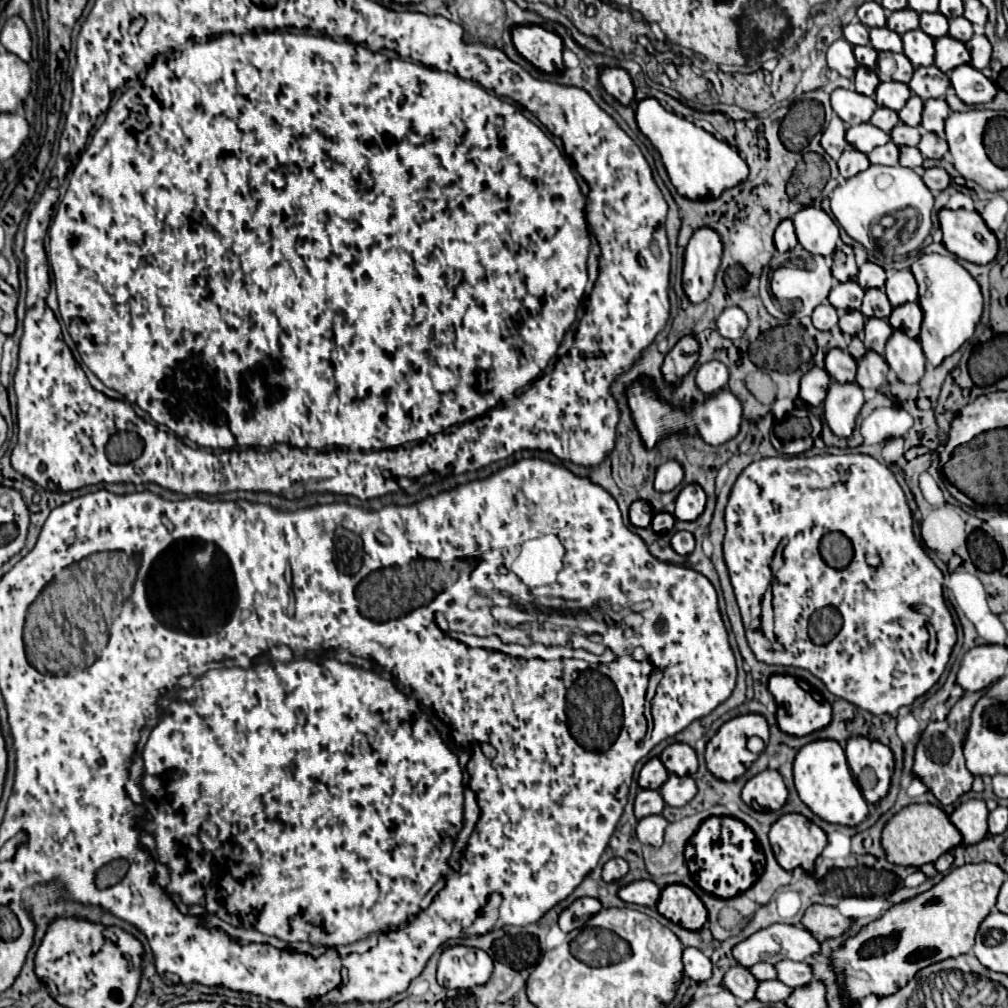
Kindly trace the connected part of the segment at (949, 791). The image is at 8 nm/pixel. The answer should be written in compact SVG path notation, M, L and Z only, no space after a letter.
M971 693L971 695L963 695L949 711L949 717L945 717L945 721L931 721L925 731L921 733L921 739L915 747L915 761L913 761L913 775L919 777L927 789L937 797L937 801L947 807L951 803L955 803L963 793L971 791L973 785L973 775L967 771L965 767L965 759L963 759L963 743L965 743L965 735L967 735L967 723L969 723L969 715L971 715L971 707L975 705L975 699L979 699L979 695L983 693Z

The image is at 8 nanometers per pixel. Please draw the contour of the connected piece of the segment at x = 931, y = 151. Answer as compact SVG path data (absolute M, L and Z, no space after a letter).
M923 131L917 149L919 149L921 155L927 157L927 159L941 159L941 157L947 153L947 141L941 139L941 137L935 135L935 133Z

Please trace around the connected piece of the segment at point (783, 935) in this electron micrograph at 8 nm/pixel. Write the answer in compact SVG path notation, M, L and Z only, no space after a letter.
M771 925L749 935L733 947L733 957L743 967L755 963L777 963L781 959L803 961L819 951L819 941L801 925Z

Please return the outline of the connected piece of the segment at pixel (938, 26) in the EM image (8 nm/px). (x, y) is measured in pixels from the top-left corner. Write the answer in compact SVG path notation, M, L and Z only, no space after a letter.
M923 13L921 15L921 29L931 35L933 39L947 35L949 31L949 21L945 15L941 13Z

